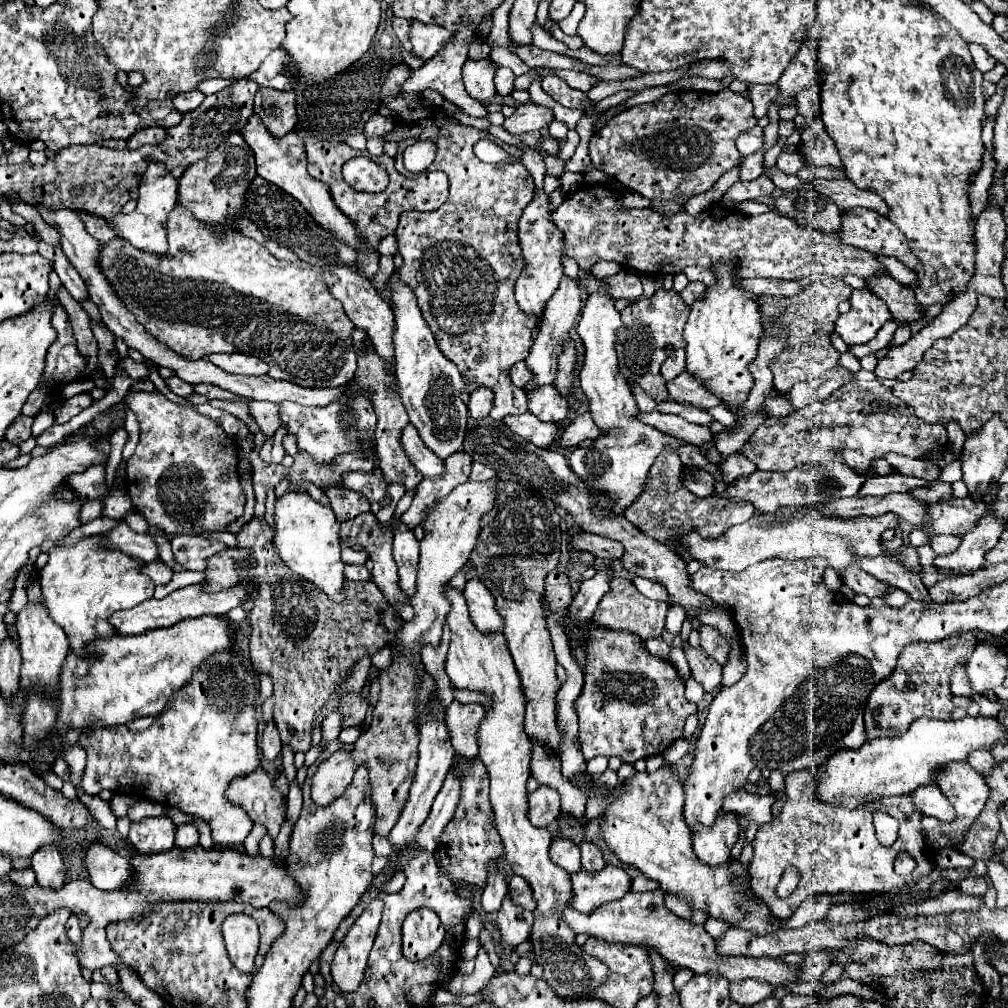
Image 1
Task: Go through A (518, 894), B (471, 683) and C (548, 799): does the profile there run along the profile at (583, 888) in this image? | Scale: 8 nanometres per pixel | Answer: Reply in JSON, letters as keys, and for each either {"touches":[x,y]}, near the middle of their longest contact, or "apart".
{"A":"apart","B":{"touches":[571,889]},"C":"apart"}

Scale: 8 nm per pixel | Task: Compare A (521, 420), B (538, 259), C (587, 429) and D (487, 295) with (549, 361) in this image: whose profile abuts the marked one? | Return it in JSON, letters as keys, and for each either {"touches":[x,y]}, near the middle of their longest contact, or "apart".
{"A":"apart","B":{"touches":[550,298]},"C":"apart","D":{"touches":[533,341]}}

